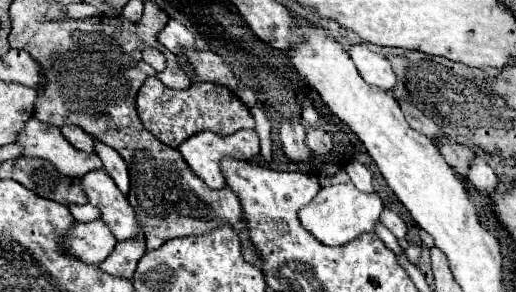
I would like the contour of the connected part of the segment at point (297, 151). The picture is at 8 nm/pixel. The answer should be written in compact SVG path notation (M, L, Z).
M286 121L280 127L280 143L282 143L282 151L284 155L298 163L298 161L308 161L314 153L310 151L310 147L306 145L306 131L304 125L298 121Z

